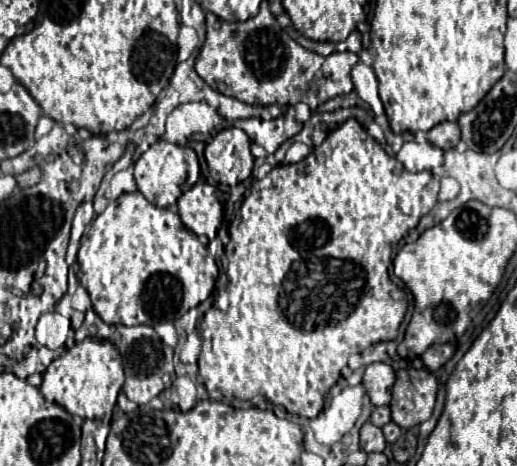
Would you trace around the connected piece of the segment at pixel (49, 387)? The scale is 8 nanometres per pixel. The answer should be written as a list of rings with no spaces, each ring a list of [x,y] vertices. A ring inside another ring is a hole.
[[[86,338],[82,342],[76,342],[56,360],[52,360],[52,364],[44,372],[40,392],[44,394],[46,400],[66,408],[72,416],[102,419],[104,415],[113,412],[122,384],[124,384],[124,366],[118,348],[110,340]]]

